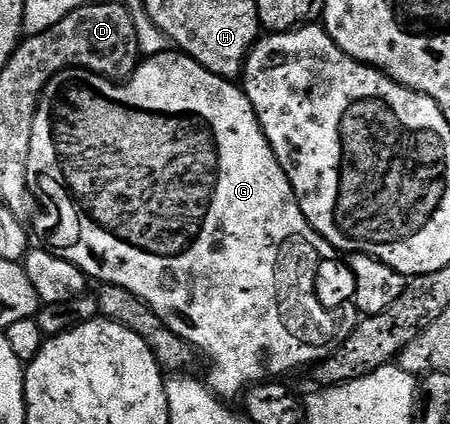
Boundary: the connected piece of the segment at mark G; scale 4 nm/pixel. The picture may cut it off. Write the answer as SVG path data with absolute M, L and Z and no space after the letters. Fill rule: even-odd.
M167 49L160 55L143 58L139 62L137 69L130 74L130 78L125 81L105 79L102 75L86 71L82 67L69 67L53 75L46 83L46 88L42 91L42 96L36 109L36 117L32 121L32 137L30 138L30 148L28 149L26 177L28 179L28 189L35 204L40 208L40 211L42 207L43 213L46 214L42 219L42 231L46 234L45 246L49 251L64 261L72 261L72 265L76 265L91 280L99 279L97 281L99 284L105 285L111 283L112 285L120 285L124 289L128 289L128 293L140 297L140 301L147 303L152 309L152 313L156 313L156 317L160 317L160 321L164 321L164 325L168 325L168 329L172 329L172 333L176 333L176 337L188 341L195 352L202 354L203 351L210 358L210 379L208 378L208 386L223 401L231 401L230 399L234 398L237 400L245 392L246 388L251 387L253 383L265 383L267 379L286 377L289 371L298 371L301 367L307 367L307 369L313 368L321 363L322 360L328 358L338 348L339 343L343 343L346 340L346 336L350 333L350 328L354 326L359 318L358 310L354 308L353 302L346 301L343 307L329 307L328 304L322 303L321 297L318 296L318 290L321 289L322 283L326 283L330 279L330 275L326 270L334 263L333 257L335 258L336 255L334 246L315 229L308 221L308 217L304 217L304 213L300 209L300 201L296 201L296 193L292 189L292 185L288 181L280 161L276 161L276 153L272 153L272 145L268 145L268 137L264 137L264 129L260 129L260 121L252 109L252 101L248 101L246 92L242 90L237 82L221 79L216 73L208 73L208 69L200 66L195 59L190 59L177 50Z

